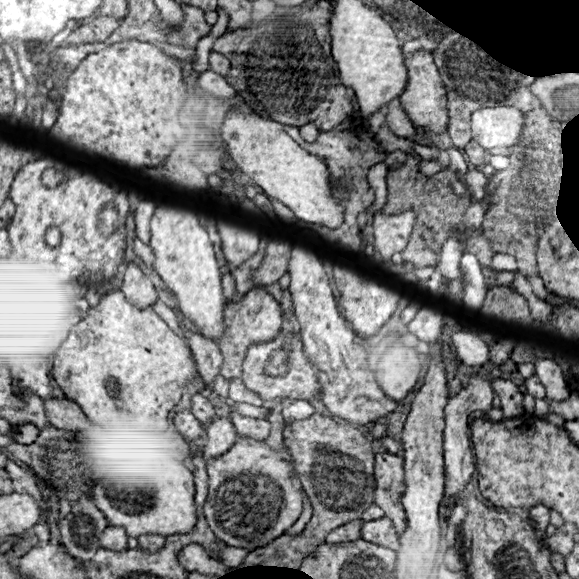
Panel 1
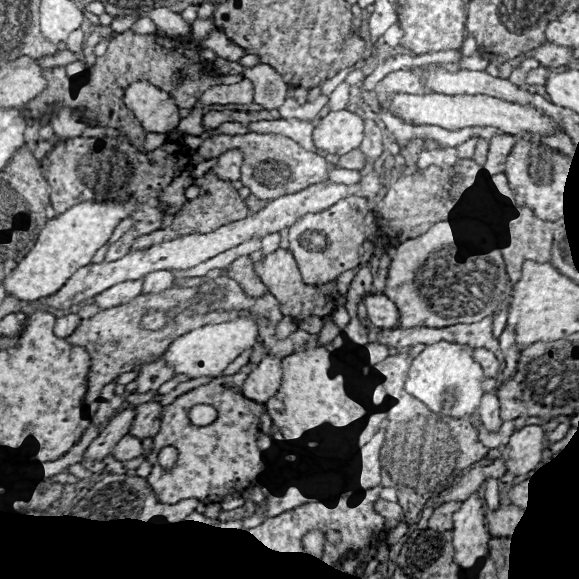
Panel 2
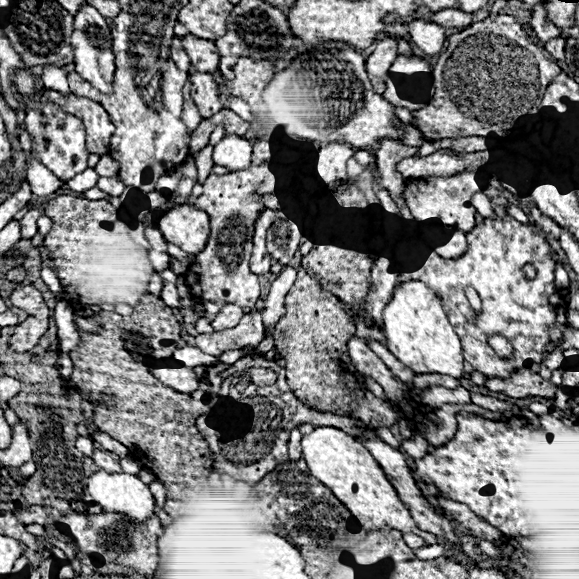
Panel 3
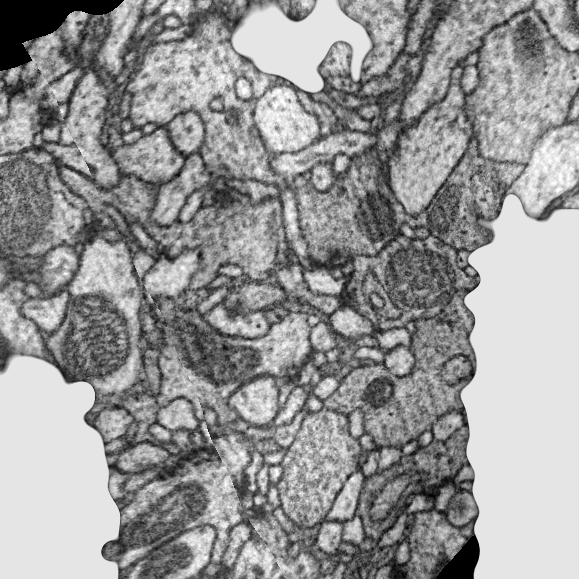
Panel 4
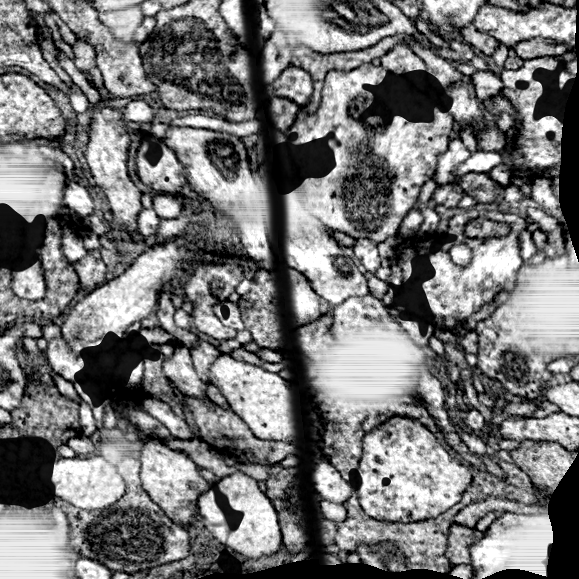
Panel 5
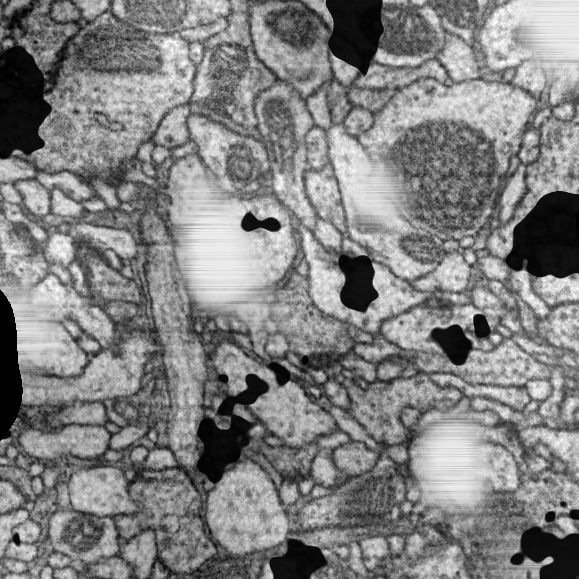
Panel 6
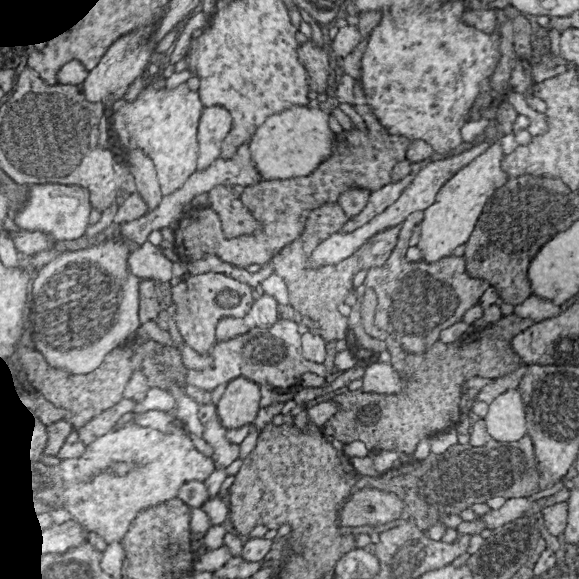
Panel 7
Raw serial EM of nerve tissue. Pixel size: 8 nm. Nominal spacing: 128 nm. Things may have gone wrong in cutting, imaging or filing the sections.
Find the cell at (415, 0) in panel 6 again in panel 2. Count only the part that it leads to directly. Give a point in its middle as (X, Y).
(489, 407)

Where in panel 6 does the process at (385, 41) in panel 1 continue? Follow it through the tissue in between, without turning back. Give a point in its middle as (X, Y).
(244, 513)

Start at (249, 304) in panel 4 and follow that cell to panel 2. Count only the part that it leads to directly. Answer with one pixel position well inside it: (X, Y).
(322, 247)

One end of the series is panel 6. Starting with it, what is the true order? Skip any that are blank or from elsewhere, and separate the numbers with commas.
6, 5, 1, 2, 7, 3, 4

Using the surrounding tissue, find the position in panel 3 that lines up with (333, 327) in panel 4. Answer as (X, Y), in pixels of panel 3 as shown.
(231, 329)

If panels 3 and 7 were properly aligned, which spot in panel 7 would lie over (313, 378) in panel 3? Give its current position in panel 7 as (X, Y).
(377, 243)

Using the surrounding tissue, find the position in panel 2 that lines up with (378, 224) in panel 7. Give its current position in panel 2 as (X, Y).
(139, 266)

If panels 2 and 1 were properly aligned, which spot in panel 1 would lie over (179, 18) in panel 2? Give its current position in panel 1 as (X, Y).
(495, 250)

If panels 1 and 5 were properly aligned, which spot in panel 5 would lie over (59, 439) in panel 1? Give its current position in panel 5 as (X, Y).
(433, 64)

